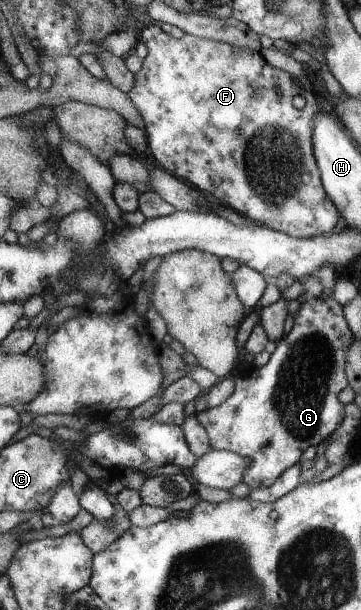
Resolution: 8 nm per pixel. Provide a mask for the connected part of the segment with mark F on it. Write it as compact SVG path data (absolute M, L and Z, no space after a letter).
M150 25L140 30L140 40L148 47L148 54L143 58L142 68L137 72L137 81L134 82L134 90L130 90L129 96L136 110L144 118L144 130L150 150L149 159L158 164L176 178L182 179L200 193L214 197L220 204L228 204L230 210L248 220L254 220L259 225L270 227L274 231L284 232L296 238L312 238L324 233L337 231L336 224L340 224L341 214L337 206L328 200L324 183L321 181L320 167L313 152L313 128L314 114L318 112L318 104L313 93L300 88L293 76L278 68L272 68L262 56L261 52L252 52L246 47L236 47L230 43L221 43L190 34L185 34L176 39L164 32L160 26Z

